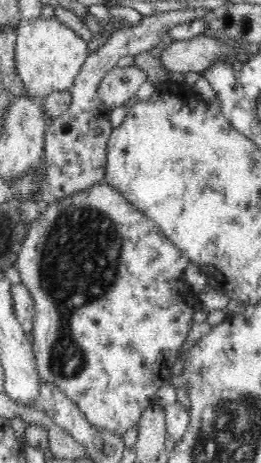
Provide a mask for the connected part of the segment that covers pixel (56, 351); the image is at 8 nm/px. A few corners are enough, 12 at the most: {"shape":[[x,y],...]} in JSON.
{"shape":[[105,180],[17,259],[40,384],[121,436],[201,309]]}

